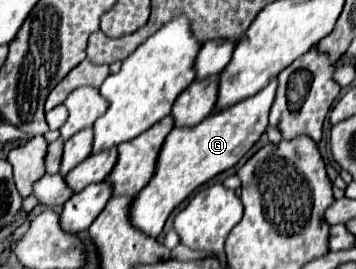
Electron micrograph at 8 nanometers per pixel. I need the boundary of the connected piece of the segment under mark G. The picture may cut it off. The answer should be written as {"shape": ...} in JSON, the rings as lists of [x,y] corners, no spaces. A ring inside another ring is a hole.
{"shape":[[[270,79],[270,83],[258,91],[256,95],[224,109],[218,113],[208,115],[204,121],[200,121],[194,127],[174,127],[156,161],[156,171],[148,185],[138,191],[132,197],[130,203],[130,223],[142,231],[144,235],[158,237],[162,233],[162,227],[168,219],[168,215],[202,183],[212,179],[214,175],[234,167],[244,153],[260,139],[260,135],[266,131],[268,125],[268,111],[272,105],[276,93],[276,79]]]}

